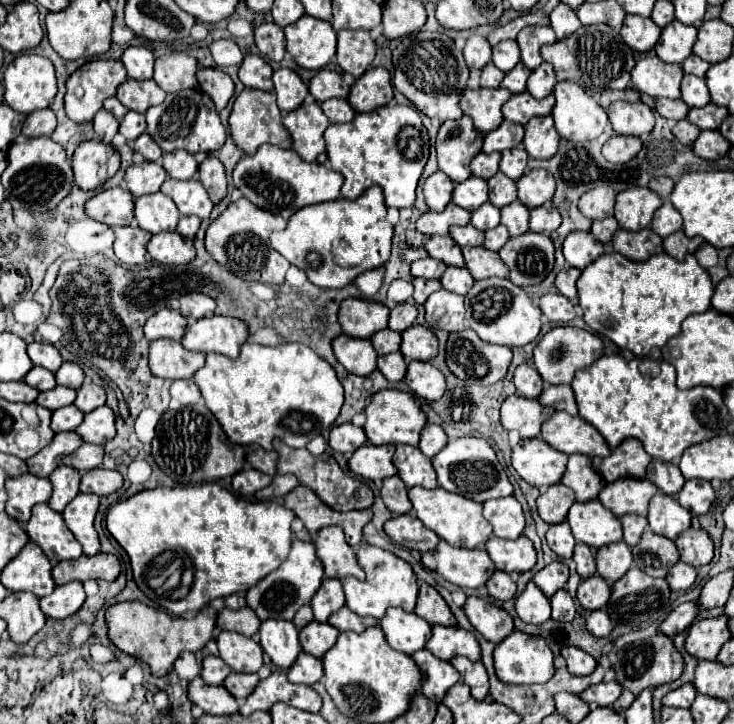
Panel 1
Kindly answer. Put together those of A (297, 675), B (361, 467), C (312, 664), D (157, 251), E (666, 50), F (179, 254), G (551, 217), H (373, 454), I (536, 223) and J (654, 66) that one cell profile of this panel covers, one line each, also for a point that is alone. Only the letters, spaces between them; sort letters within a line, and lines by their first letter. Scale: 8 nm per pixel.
A C
B H
D F
E
G I
J

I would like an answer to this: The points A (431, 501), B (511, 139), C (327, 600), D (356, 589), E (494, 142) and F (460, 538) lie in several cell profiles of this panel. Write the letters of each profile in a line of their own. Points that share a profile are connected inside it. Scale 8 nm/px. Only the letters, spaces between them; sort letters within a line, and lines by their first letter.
A F
B E
C
D

